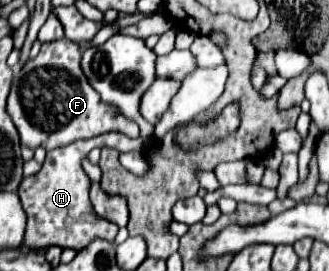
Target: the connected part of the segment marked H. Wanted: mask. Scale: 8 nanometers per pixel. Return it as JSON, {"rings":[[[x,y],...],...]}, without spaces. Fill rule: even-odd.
{"rings":[[[103,133],[93,139],[85,141],[75,141],[71,145],[47,151],[43,169],[33,175],[25,177],[21,183],[21,189],[17,191],[23,203],[23,209],[27,213],[27,231],[25,231],[25,241],[21,249],[33,249],[33,251],[47,251],[47,247],[61,247],[61,249],[75,249],[81,251],[95,239],[105,239],[111,241],[115,239],[119,227],[115,223],[109,223],[101,217],[95,215],[91,201],[89,201],[89,177],[85,175],[81,167],[81,159],[89,155],[93,147],[111,147],[117,151],[139,151],[143,153],[147,145],[151,143],[153,137],[137,137],[129,139],[121,133]]]}

